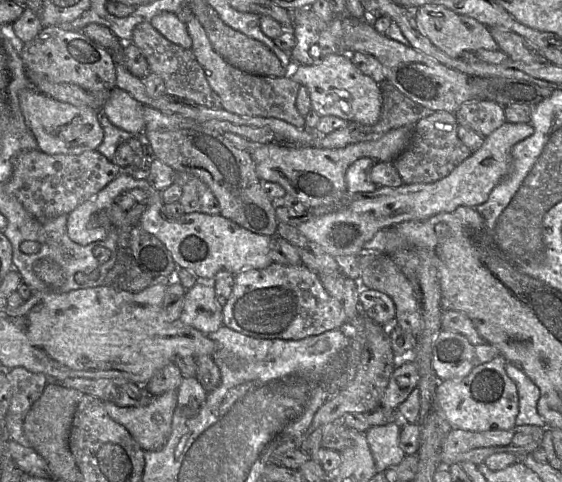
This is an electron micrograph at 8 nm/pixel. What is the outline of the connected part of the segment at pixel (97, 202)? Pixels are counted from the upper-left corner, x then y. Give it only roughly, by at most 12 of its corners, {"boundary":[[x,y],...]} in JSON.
{"boundary":[[121,173],[68,214],[67,233],[80,245],[105,239],[112,203],[133,188],[149,195],[146,179]]}

